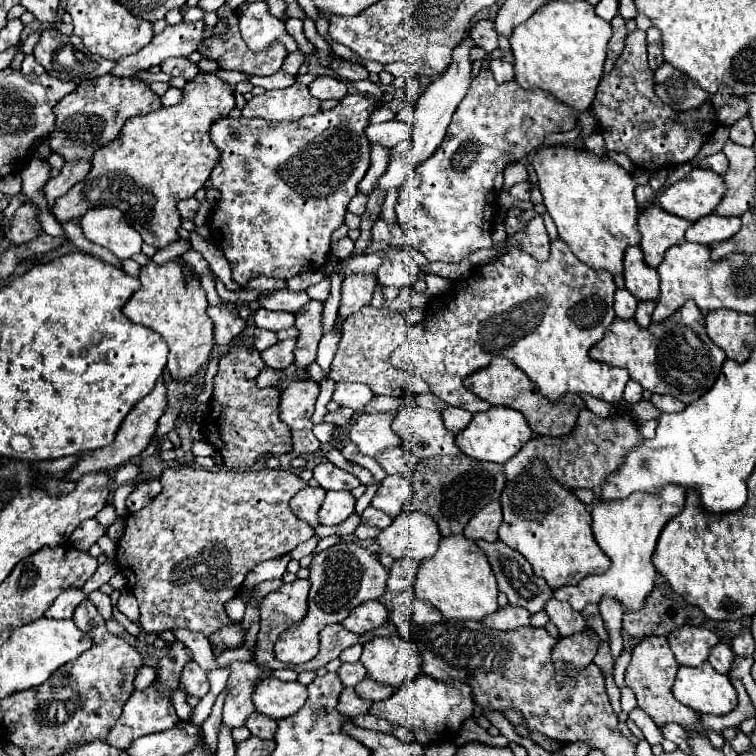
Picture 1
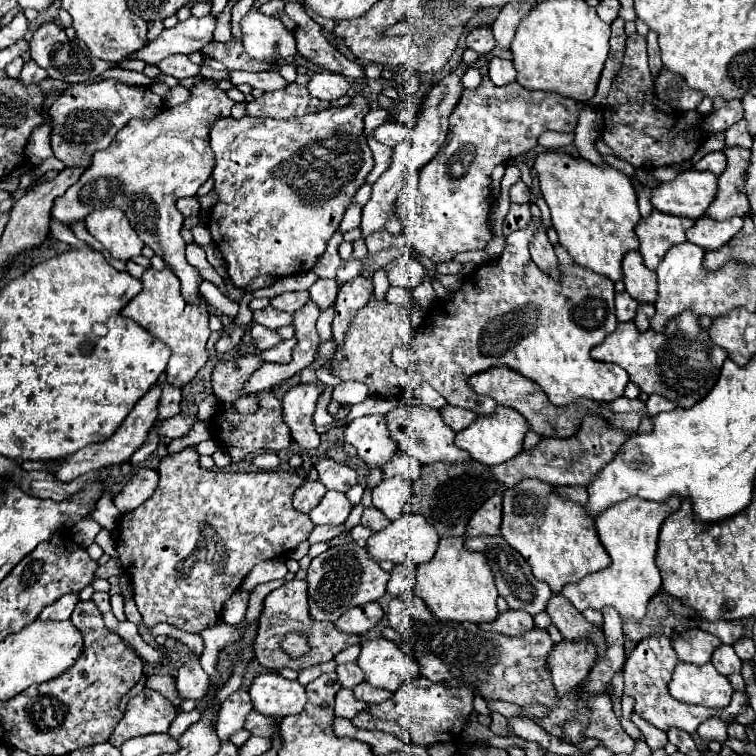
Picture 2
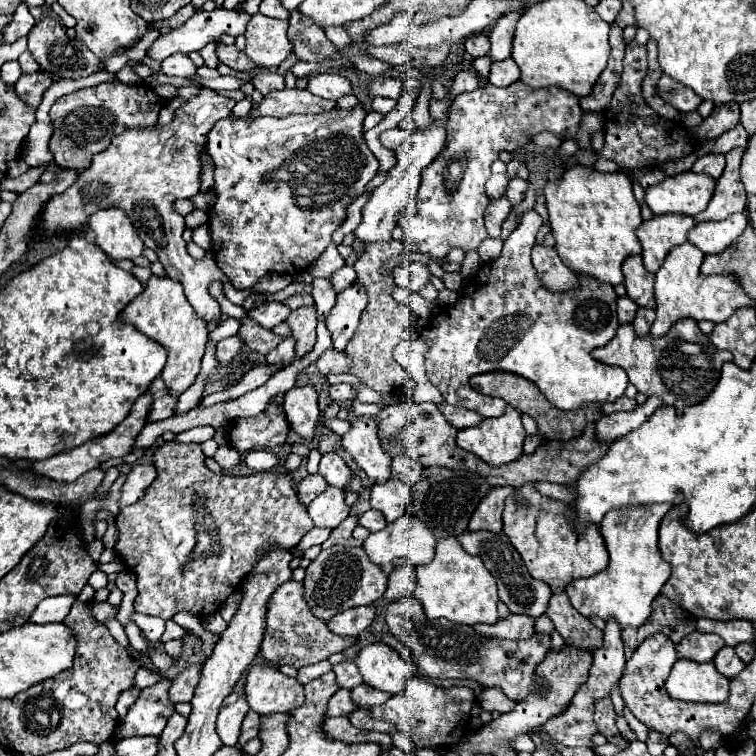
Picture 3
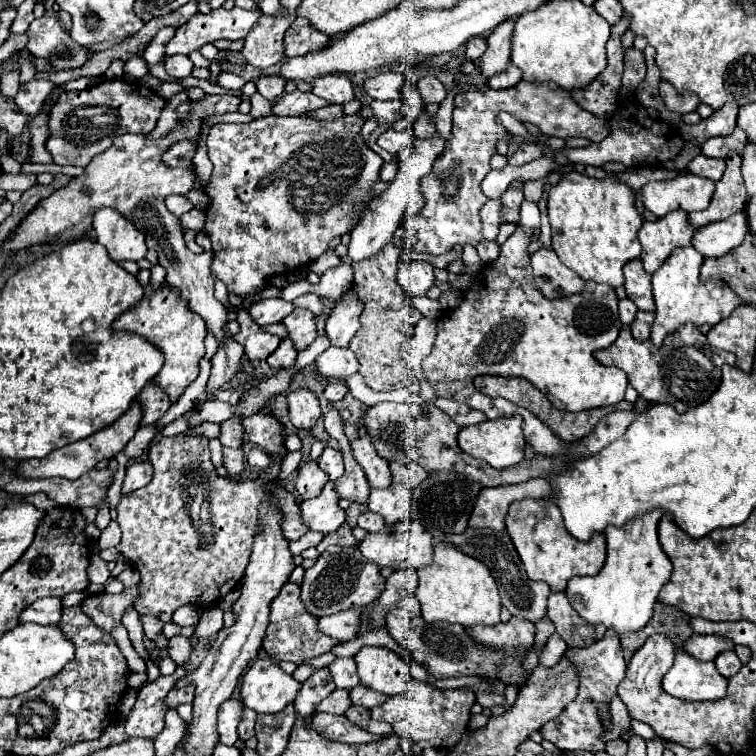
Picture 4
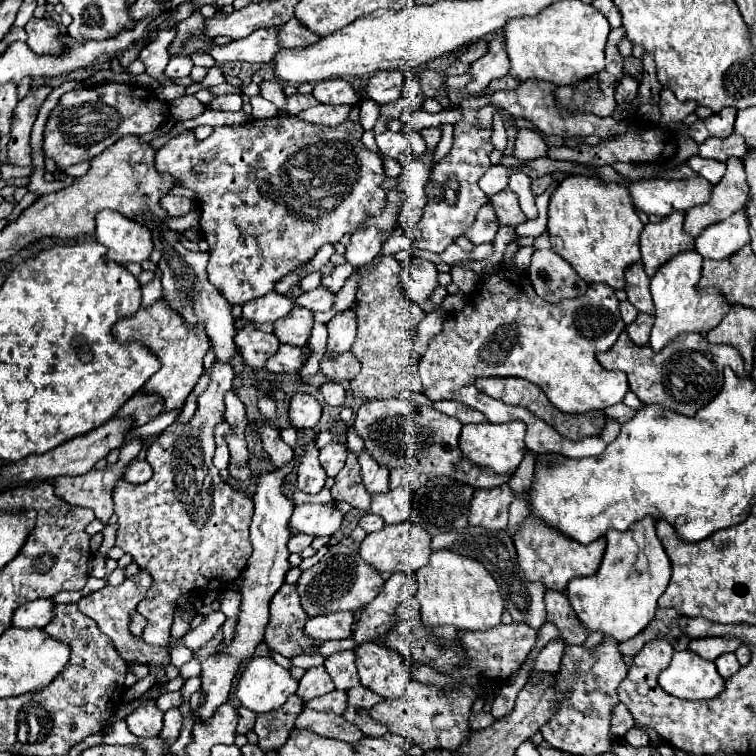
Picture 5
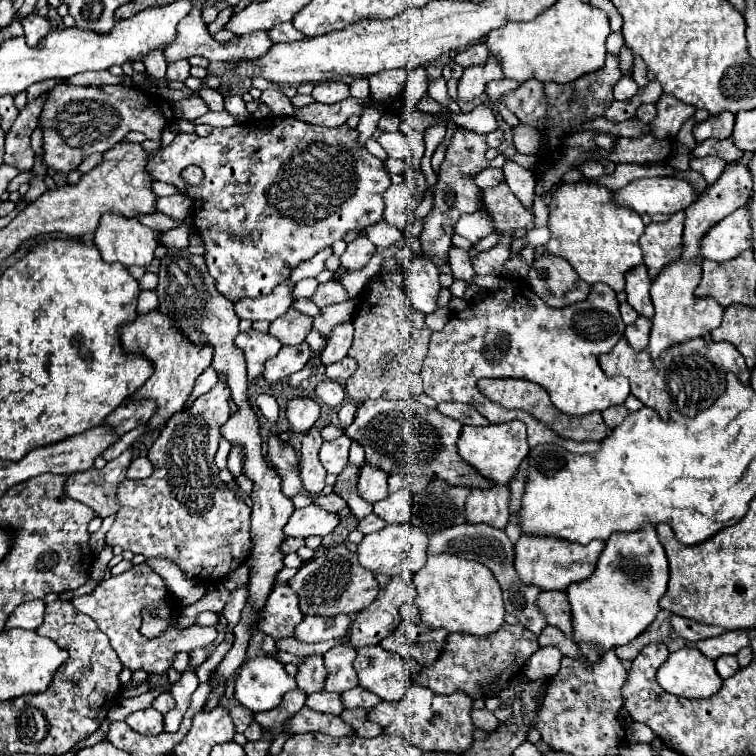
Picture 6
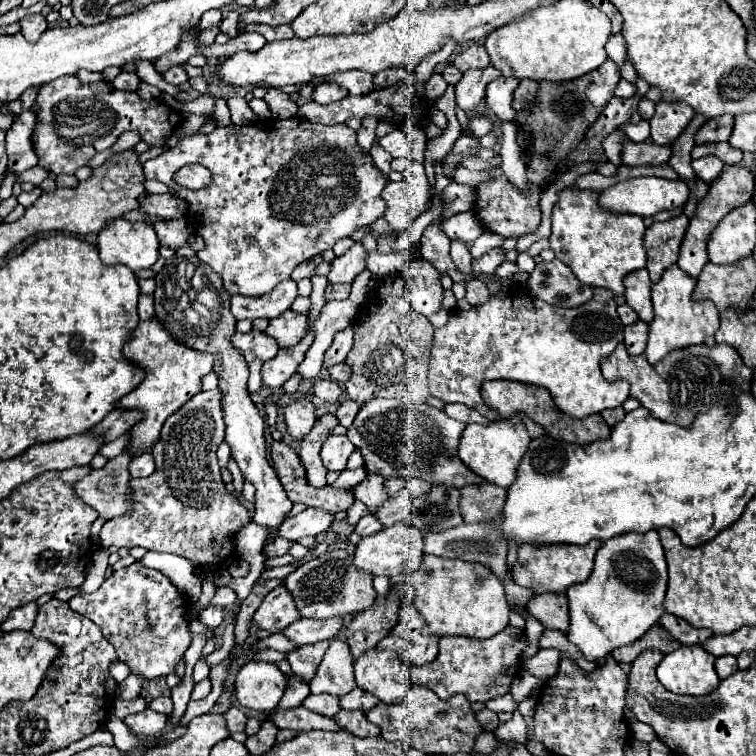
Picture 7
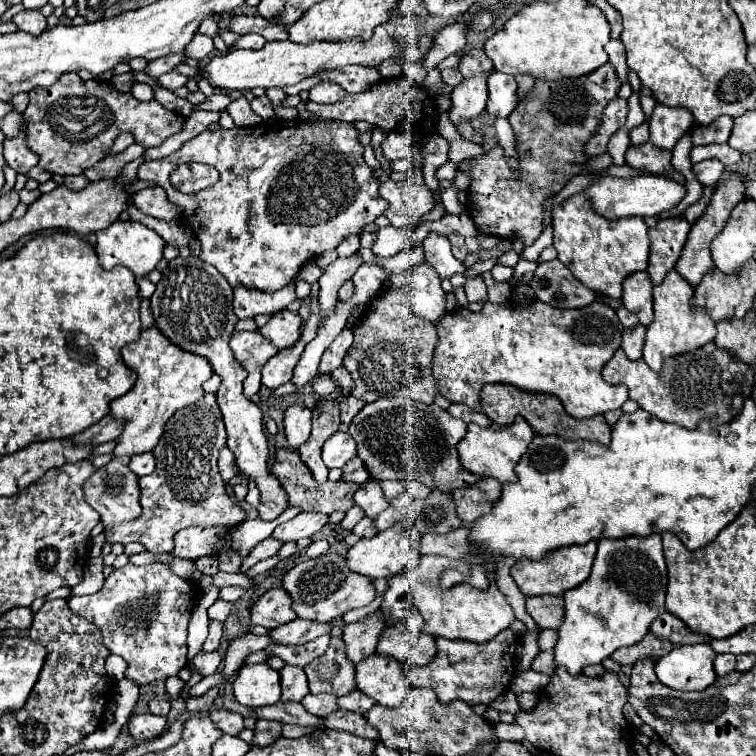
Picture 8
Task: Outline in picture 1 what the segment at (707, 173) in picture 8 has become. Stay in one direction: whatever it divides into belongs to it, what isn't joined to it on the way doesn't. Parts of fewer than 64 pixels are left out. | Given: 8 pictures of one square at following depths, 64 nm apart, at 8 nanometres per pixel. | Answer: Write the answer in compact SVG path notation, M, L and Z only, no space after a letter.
M718 152L718 154L712 154L712 156L704 158L704 160L700 160L700 168L712 170L712 172L724 176L726 170L728 170L728 160L726 160L726 156L722 152Z

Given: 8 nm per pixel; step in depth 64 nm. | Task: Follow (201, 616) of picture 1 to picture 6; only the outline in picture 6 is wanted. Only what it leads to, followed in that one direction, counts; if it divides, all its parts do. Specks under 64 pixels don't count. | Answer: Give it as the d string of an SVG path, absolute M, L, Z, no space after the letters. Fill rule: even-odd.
M218 376L218 384L202 394L194 406L186 412L174 414L168 424L160 430L160 436L148 450L148 460L154 466L154 474L146 480L124 480L118 484L118 514L112 530L106 534L108 544L118 544L124 550L150 558L166 558L174 562L188 578L198 578L202 582L214 582L226 578L240 564L246 562L250 554L250 508L244 500L226 488L218 478L218 466L214 464L216 446L220 440L220 426L230 418L228 408L230 390L226 376ZM142 612L142 626L140 626L140 632L146 636L146 638L160 638L168 628L168 620L164 618L158 618L150 612Z

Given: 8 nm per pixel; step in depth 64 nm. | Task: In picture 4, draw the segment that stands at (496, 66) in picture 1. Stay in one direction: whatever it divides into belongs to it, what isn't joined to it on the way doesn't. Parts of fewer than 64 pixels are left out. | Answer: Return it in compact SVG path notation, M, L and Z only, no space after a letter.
M508 62L508 66L506 66L504 72L494 74L494 76L488 80L488 86L490 86L490 88L510 88L510 86L518 84L520 78L522 78L522 72L518 72L518 68L516 68L512 62Z

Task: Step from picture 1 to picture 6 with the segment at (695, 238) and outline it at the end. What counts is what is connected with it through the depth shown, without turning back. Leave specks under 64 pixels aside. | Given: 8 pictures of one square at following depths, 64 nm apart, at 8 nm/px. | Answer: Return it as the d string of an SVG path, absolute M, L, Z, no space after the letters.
M746 206L738 208L736 212L726 216L726 220L710 228L700 242L702 256L714 262L732 260L748 248L752 248L752 228L750 212Z

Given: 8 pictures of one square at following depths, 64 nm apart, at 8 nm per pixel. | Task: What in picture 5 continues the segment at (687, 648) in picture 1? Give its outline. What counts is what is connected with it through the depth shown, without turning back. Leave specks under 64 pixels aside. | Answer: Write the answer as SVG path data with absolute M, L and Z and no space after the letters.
M714 636L714 638L696 638L688 644L688 650L698 654L704 660L716 660L726 652L734 652L742 642L738 638L728 636Z

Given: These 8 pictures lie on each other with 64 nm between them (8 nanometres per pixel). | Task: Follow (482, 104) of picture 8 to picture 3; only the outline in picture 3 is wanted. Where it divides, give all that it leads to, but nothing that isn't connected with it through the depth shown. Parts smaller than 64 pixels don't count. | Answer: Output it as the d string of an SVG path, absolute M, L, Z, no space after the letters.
M518 10L518 12L508 12L502 16L502 20L498 20L498 24L492 26L490 30L490 42L492 42L492 48L488 52L488 56L492 60L504 60L510 56L510 50L512 50L512 38L514 38L514 30L516 30L516 22L518 18L522 16L524 12Z

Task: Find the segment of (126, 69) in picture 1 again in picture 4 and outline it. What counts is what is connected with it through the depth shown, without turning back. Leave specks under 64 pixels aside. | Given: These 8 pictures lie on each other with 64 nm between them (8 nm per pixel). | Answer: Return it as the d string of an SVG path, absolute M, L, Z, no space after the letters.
M232 8L232 10L210 10L208 14L194 14L184 26L176 28L176 34L164 48L164 56L172 54L190 54L198 50L200 46L214 42L218 38L226 40L238 40L244 38L252 24L256 24L260 10L242 10L242 8Z

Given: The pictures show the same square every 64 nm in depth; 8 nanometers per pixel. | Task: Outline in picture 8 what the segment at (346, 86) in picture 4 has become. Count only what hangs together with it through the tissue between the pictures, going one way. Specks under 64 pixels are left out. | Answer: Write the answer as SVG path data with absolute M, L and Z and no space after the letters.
M320 82L310 90L310 100L318 104L332 104L340 102L346 96L346 90L334 82Z

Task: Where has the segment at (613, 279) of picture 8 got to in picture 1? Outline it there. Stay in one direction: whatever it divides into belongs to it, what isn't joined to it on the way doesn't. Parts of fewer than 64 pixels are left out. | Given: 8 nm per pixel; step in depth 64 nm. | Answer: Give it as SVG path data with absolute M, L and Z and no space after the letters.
M546 146L540 148L534 158L532 166L536 168L538 176L538 188L544 196L546 212L552 216L560 238L570 246L572 254L588 264L590 268L604 268L610 274L622 272L622 258L624 250L628 246L640 244L640 230L638 230L638 206L634 200L634 188L638 185L646 185L650 179L650 172L637 168L633 176L620 168L612 158L608 156L596 156L594 152L586 148L572 148L572 146Z

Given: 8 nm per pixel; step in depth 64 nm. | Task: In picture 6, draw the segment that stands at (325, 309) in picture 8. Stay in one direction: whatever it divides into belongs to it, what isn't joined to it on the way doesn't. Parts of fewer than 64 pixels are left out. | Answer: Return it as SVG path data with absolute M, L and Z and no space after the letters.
M362 232L356 240L352 240L346 248L346 252L340 256L342 260L342 268L346 268L348 272L360 270L368 264L368 260L372 258L372 254L376 252L376 246L370 242L370 238Z

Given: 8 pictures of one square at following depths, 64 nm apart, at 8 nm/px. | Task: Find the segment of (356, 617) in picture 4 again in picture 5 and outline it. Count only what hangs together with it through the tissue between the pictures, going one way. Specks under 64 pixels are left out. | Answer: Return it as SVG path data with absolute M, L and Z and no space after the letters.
M334 612L326 616L310 618L306 624L306 634L316 640L342 640L352 638L354 612Z

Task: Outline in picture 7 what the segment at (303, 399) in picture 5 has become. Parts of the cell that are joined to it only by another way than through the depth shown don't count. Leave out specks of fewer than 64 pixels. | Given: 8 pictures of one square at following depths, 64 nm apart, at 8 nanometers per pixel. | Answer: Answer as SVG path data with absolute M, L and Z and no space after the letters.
M306 398L294 400L284 408L284 418L286 418L288 434L294 440L302 440L316 422L316 406Z

